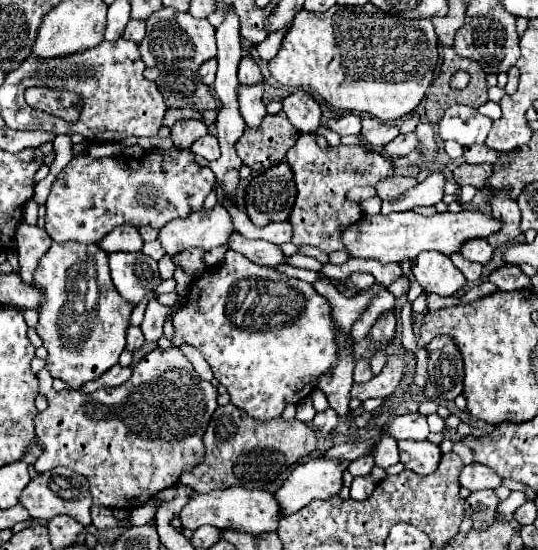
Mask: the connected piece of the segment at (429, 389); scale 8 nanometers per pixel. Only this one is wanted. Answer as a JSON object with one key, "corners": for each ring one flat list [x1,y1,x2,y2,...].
{"corners":[[437,336,427,346,429,380,423,388,427,400,455,400,463,392,463,362,449,336]]}

